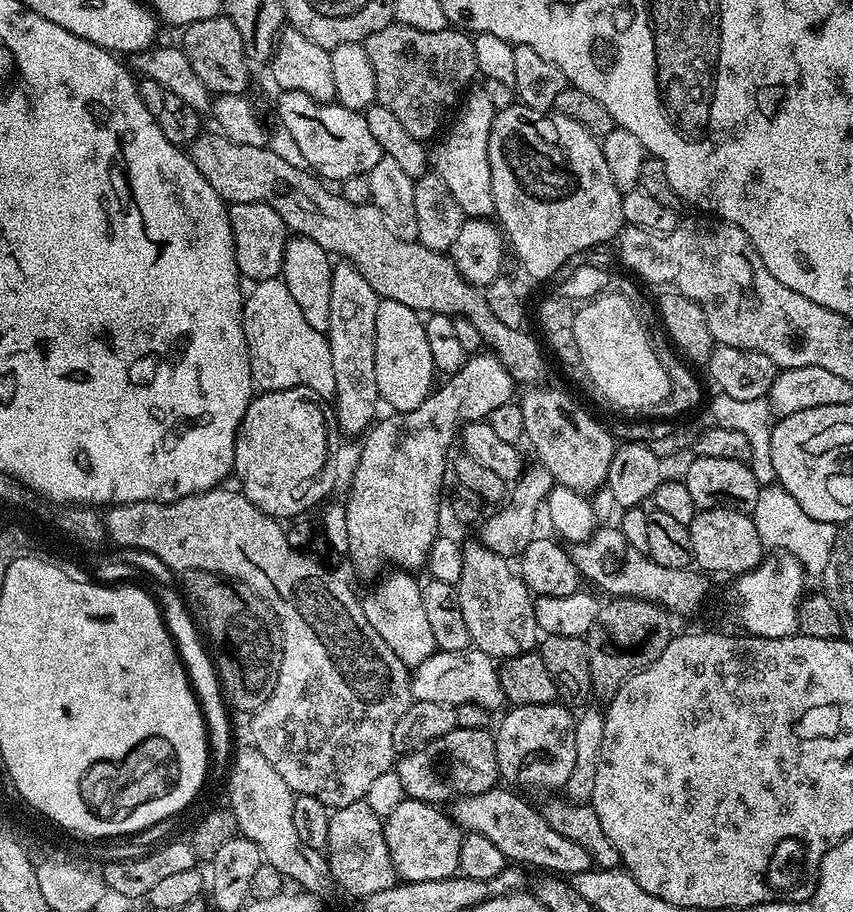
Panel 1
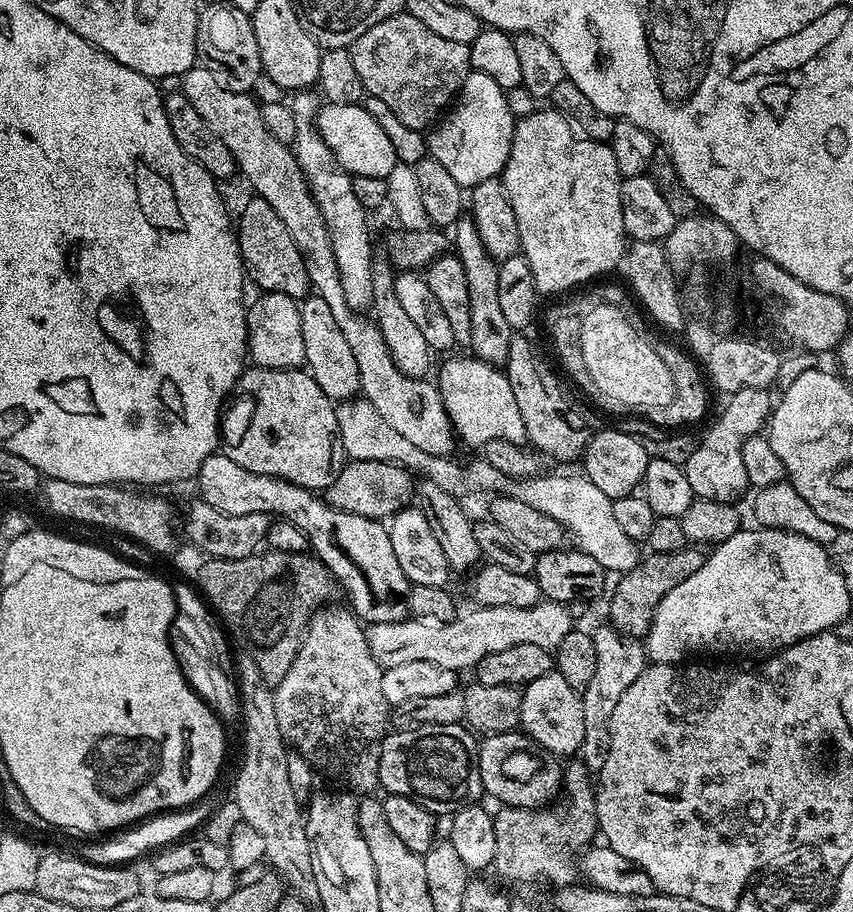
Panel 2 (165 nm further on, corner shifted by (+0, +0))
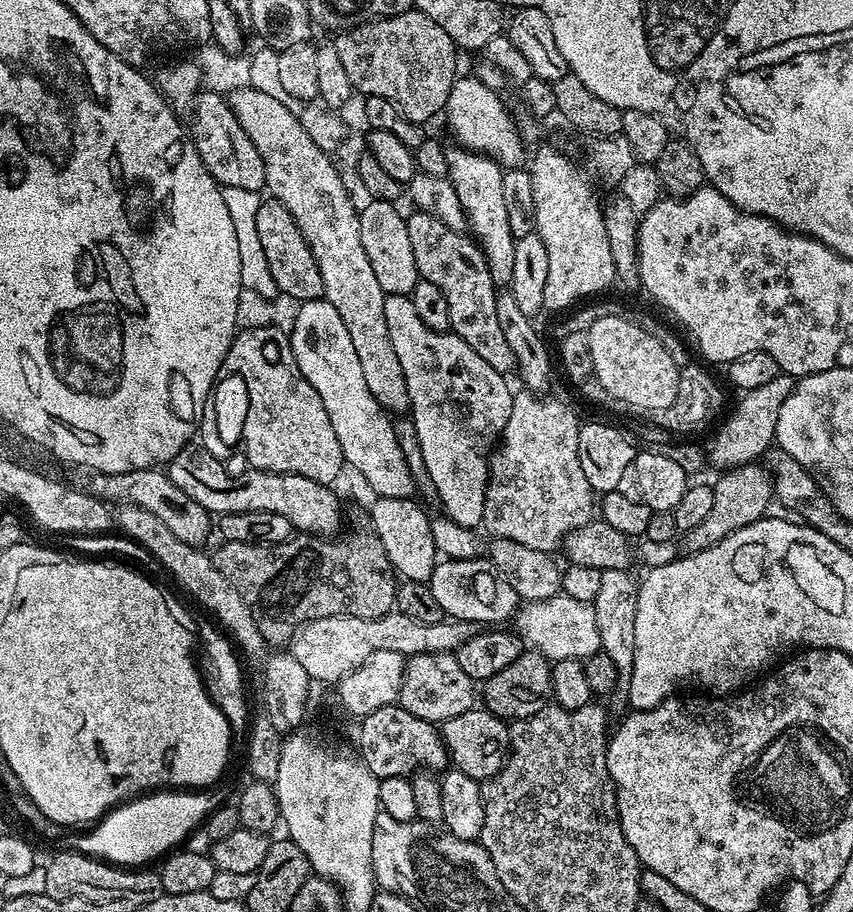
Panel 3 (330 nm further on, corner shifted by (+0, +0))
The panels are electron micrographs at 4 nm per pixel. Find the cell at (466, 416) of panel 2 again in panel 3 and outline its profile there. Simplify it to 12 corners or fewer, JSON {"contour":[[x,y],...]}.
{"contour":[[411,296],[386,330],[443,515],[484,523],[505,373]]}

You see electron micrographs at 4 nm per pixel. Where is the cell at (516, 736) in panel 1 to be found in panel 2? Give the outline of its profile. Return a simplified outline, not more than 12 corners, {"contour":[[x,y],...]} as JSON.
{"contour":[[558,671],[523,685],[520,728],[557,758],[586,731],[581,693]]}

